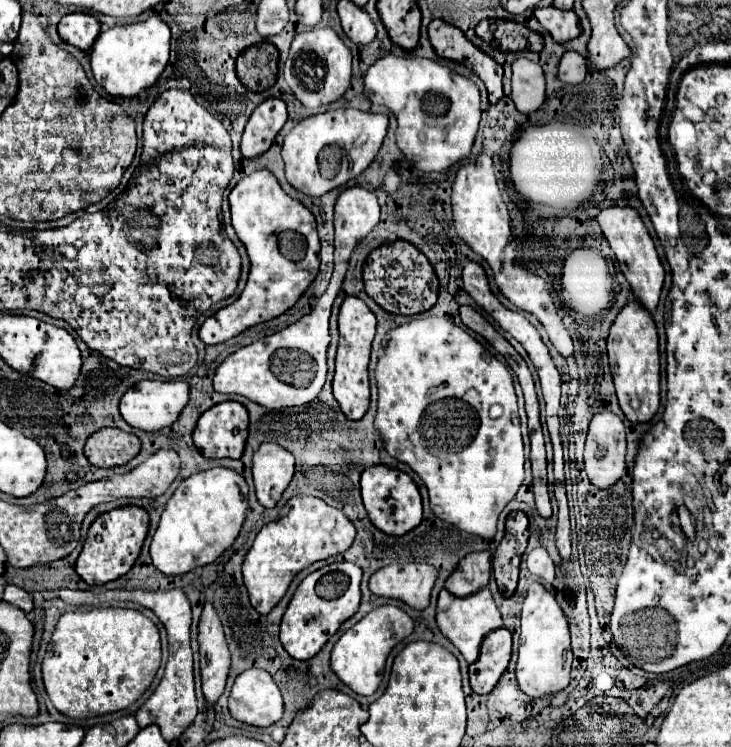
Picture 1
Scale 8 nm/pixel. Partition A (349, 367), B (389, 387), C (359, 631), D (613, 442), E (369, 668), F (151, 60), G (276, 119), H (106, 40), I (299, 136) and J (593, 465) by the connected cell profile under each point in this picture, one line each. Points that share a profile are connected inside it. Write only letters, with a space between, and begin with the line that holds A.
A
B
C E
D J
F H
G
I

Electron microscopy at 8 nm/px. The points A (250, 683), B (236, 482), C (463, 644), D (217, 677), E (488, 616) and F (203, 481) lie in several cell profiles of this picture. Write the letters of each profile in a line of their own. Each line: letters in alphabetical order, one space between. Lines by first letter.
A
B F
C E
D

